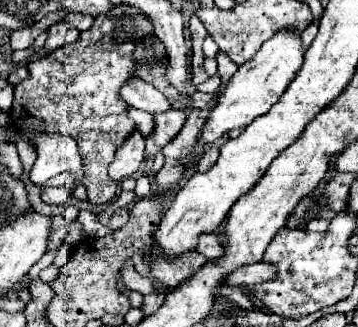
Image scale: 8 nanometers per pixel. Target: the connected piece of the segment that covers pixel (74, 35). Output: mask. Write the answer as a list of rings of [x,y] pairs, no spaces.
[[[57,22],[49,28],[49,38],[43,46],[43,52],[55,52],[57,48],[71,44],[79,38],[79,30],[75,26],[71,26],[69,22]]]

